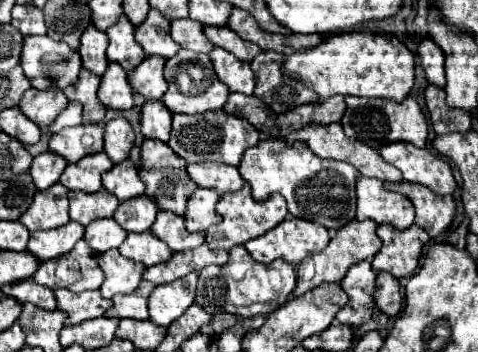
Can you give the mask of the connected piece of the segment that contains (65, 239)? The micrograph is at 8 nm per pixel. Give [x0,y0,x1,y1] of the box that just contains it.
[28,222,84,260]

